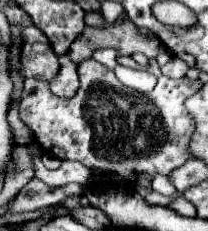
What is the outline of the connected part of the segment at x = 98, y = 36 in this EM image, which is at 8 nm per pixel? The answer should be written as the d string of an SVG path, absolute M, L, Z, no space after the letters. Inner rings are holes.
M125 20L119 26L107 26L107 28L93 28L89 26L83 36L79 36L71 50L69 58L75 66L79 66L83 60L89 60L93 50L99 48L117 48L119 54L131 56L135 52L141 52L148 59L155 59L163 50L163 44L157 37L148 38L137 32L137 26L131 20Z

